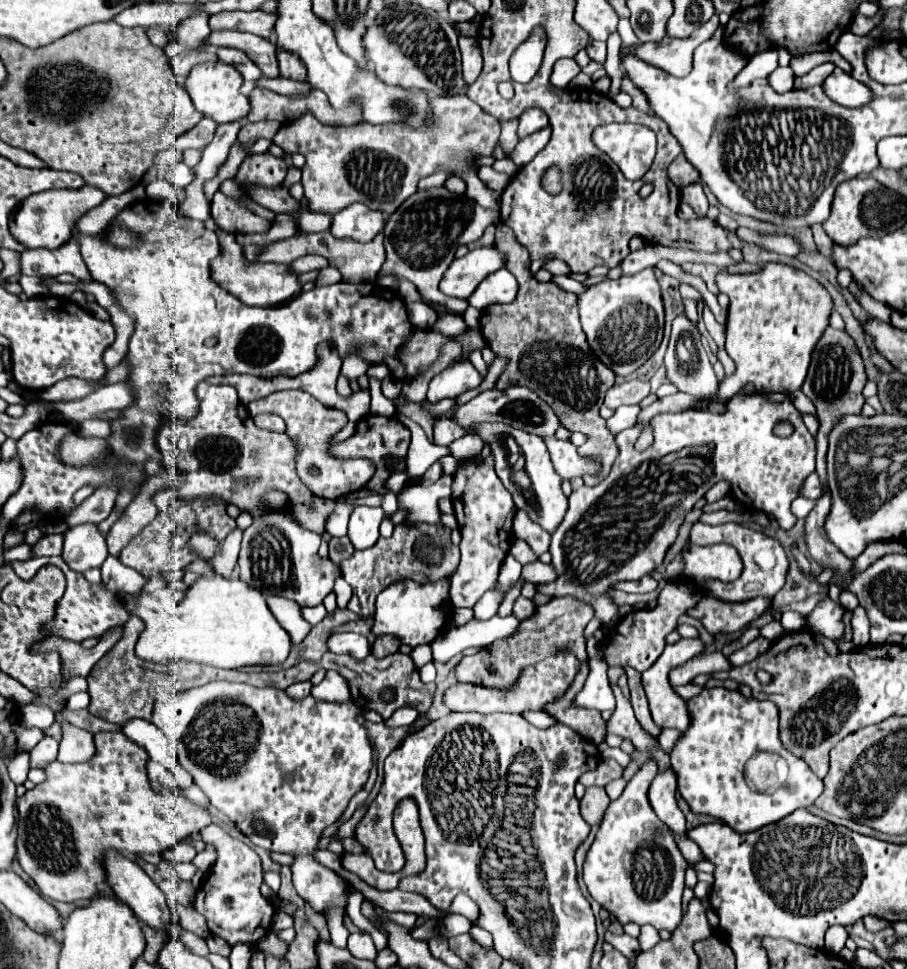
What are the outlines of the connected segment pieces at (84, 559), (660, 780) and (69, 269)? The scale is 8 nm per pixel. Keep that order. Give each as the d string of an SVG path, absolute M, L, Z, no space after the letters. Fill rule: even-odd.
M83 523L65 533L65 549L63 559L73 571L87 571L93 567L101 567L107 557L105 537L97 531L95 523ZM77 529L95 529L95 531L77 531Z
M673 769L659 773L651 785L649 785L649 803L653 807L653 811L657 813L657 817L669 825L675 833L685 833L685 815L681 813L681 809L677 807L675 801L675 789L677 789L677 781L675 781L675 773Z
M75 239L63 245L63 249L29 249L27 253L21 253L21 275L57 277L61 273L71 273L83 283L93 281Z

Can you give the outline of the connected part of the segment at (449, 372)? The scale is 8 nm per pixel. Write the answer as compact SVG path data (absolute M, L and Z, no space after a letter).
M471 361L455 363L449 369L441 371L429 383L429 401L437 403L445 397L457 397L469 389L475 389L483 383L483 375L471 365Z

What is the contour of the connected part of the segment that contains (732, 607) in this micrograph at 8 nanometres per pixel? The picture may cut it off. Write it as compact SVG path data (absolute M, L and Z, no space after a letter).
M705 595L695 607L687 611L687 615L699 619L703 627L713 635L735 633L741 627L745 627L749 621L761 617L771 605L773 605L773 599L767 599L767 597L755 597L745 603L729 603L729 601L721 601L717 597Z

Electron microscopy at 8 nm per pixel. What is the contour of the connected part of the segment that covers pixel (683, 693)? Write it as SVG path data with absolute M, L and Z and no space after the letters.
M687 683L687 685L683 685L683 687L675 687L675 691L679 693L681 699L689 701L689 699L693 699L693 697L697 697L697 695L701 693L701 687L697 687L697 685L693 685L693 683Z

